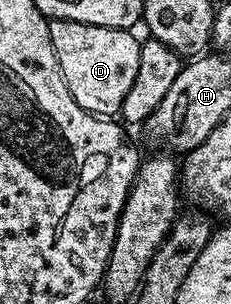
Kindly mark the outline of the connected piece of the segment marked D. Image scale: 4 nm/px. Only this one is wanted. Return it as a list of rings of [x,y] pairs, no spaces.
[[[71,20],[51,23],[52,46],[68,90],[78,105],[94,116],[114,118],[121,113],[122,103],[136,79],[140,63],[142,45],[134,34],[125,28],[92,26]]]

